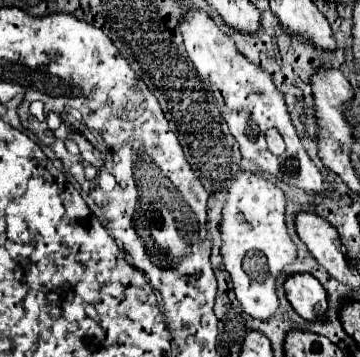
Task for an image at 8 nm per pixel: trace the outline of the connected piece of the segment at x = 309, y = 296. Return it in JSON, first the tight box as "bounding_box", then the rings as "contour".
{"bounding_box":[285,274,327,320],"contour":[[[293,274],[285,280],[285,294],[291,306],[305,320],[323,320],[327,312],[327,292],[311,274]]]}

